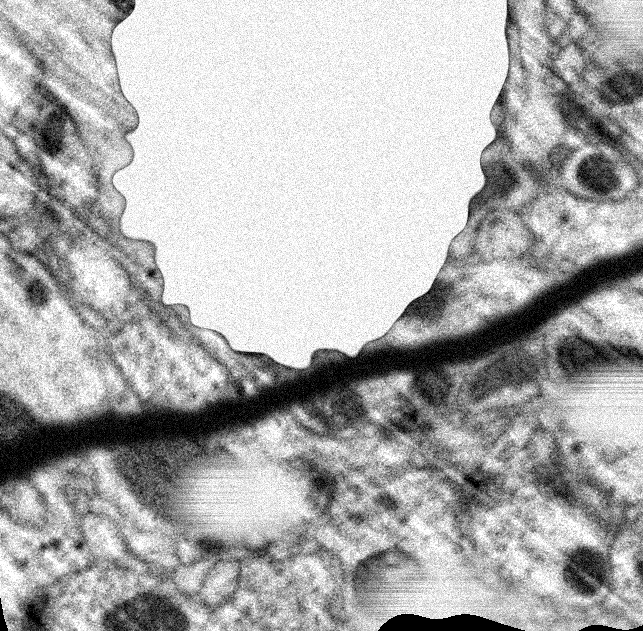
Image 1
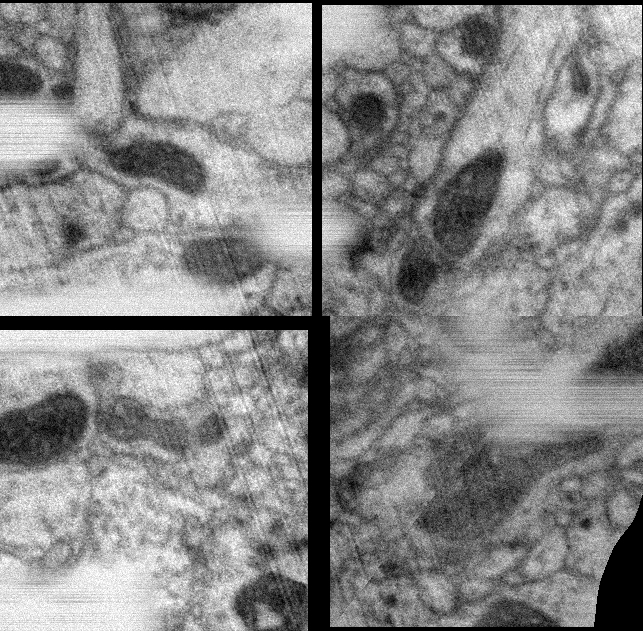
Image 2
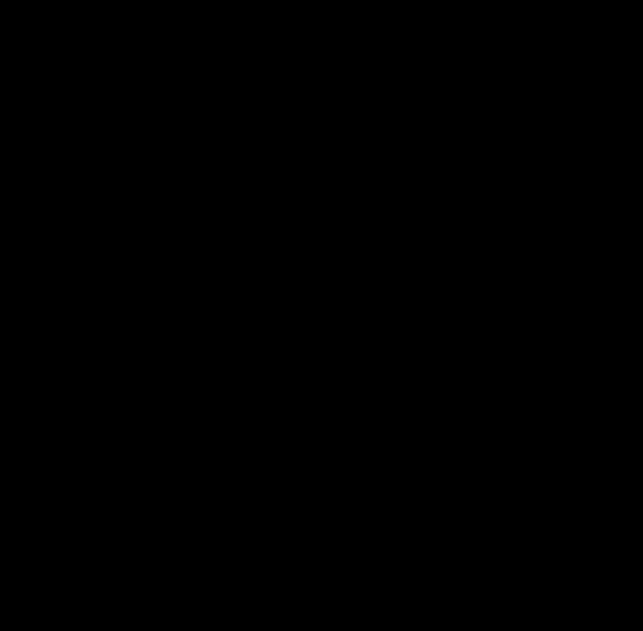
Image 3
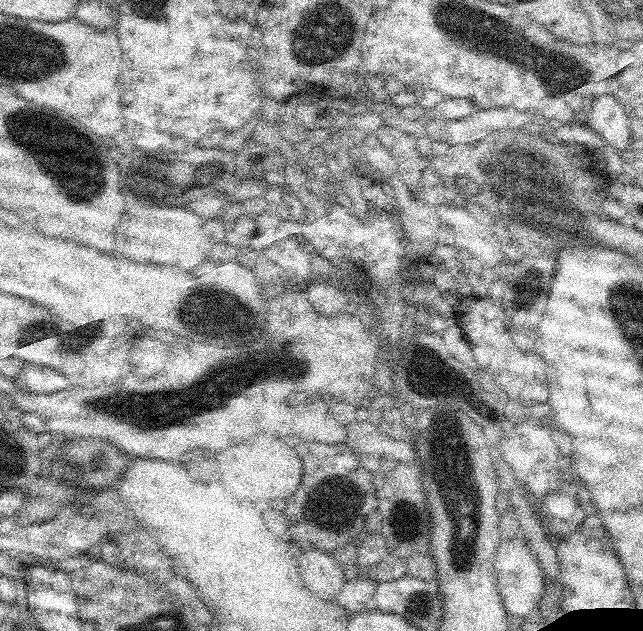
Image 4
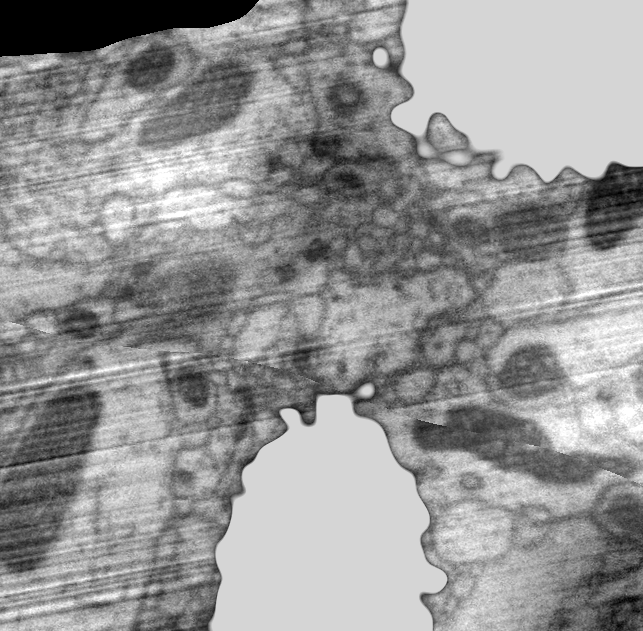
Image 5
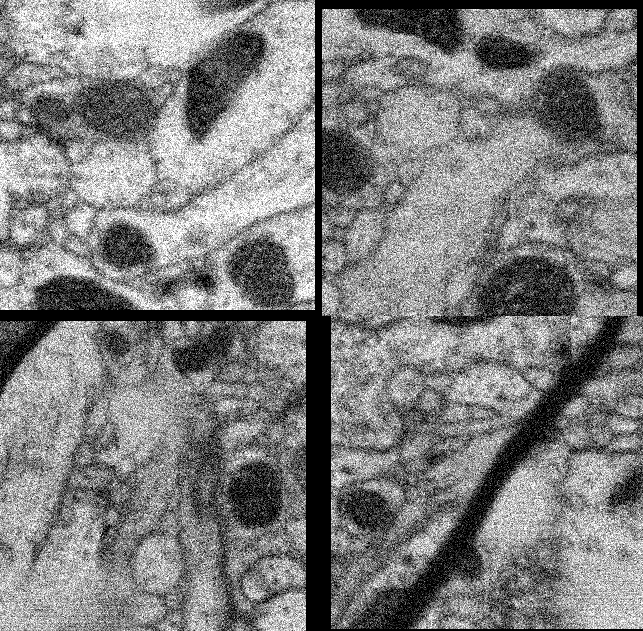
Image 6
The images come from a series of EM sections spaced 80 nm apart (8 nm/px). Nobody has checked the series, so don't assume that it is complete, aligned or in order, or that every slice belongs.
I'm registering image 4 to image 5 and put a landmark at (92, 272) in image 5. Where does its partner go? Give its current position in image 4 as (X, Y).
(636, 164)

